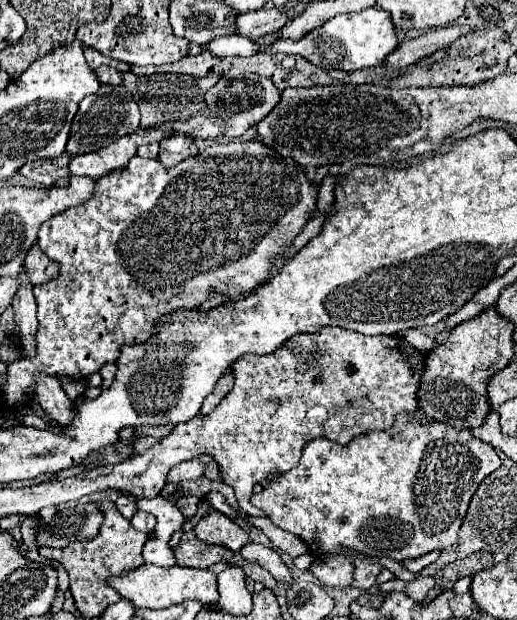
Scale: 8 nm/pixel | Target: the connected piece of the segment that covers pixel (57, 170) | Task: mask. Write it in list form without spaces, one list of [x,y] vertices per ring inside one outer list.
[[[63,153],[55,159],[39,159],[35,163],[25,163],[19,171],[23,177],[27,177],[43,187],[53,187],[61,179],[65,179],[65,181],[71,179],[69,161],[71,161],[69,153]]]

